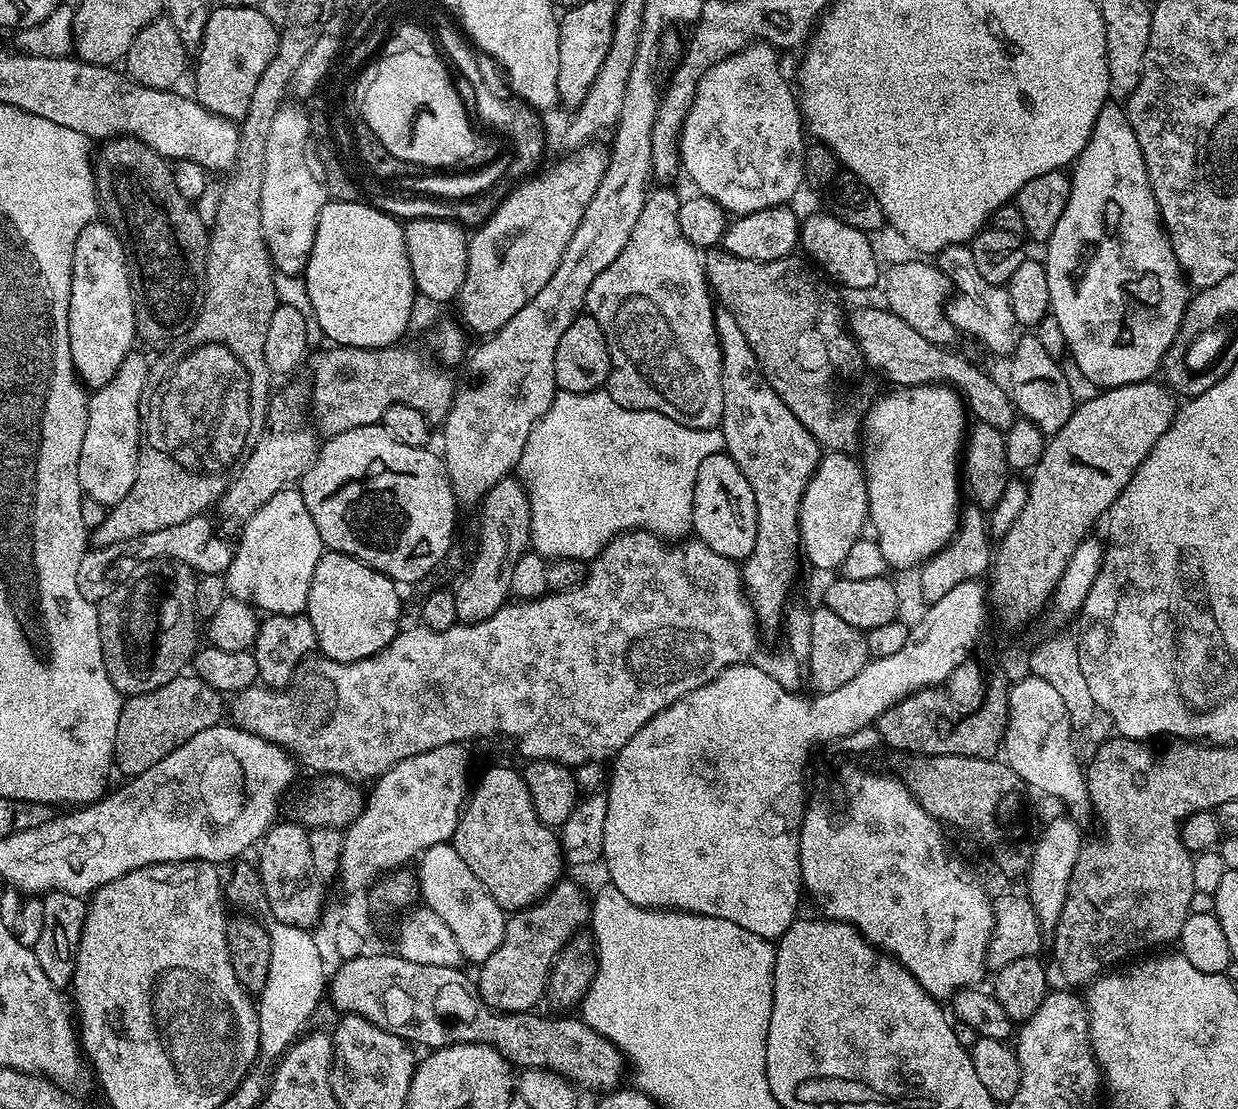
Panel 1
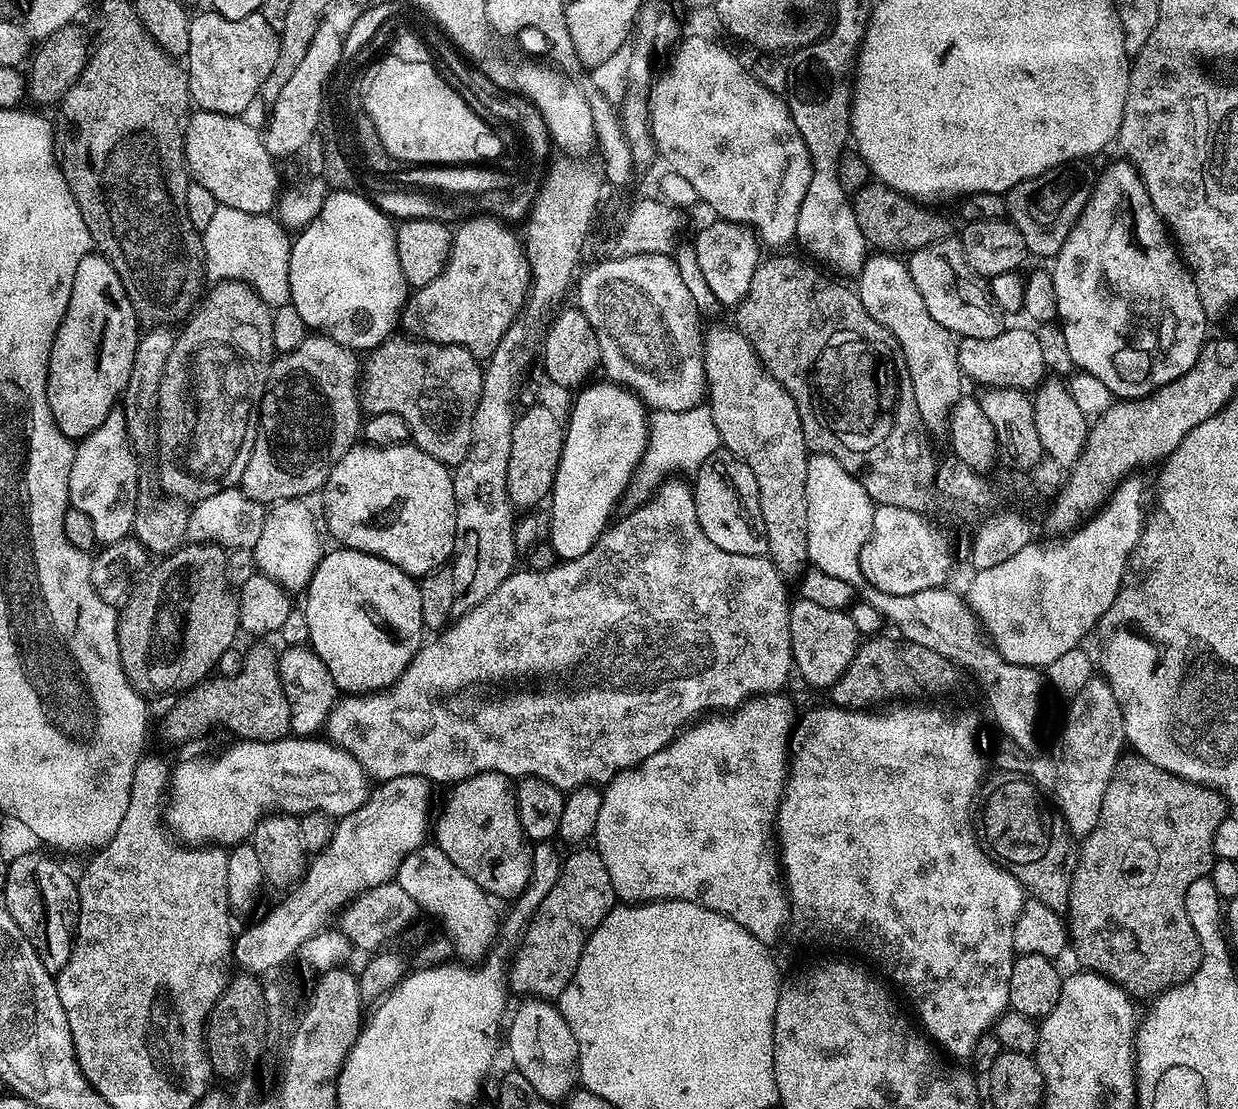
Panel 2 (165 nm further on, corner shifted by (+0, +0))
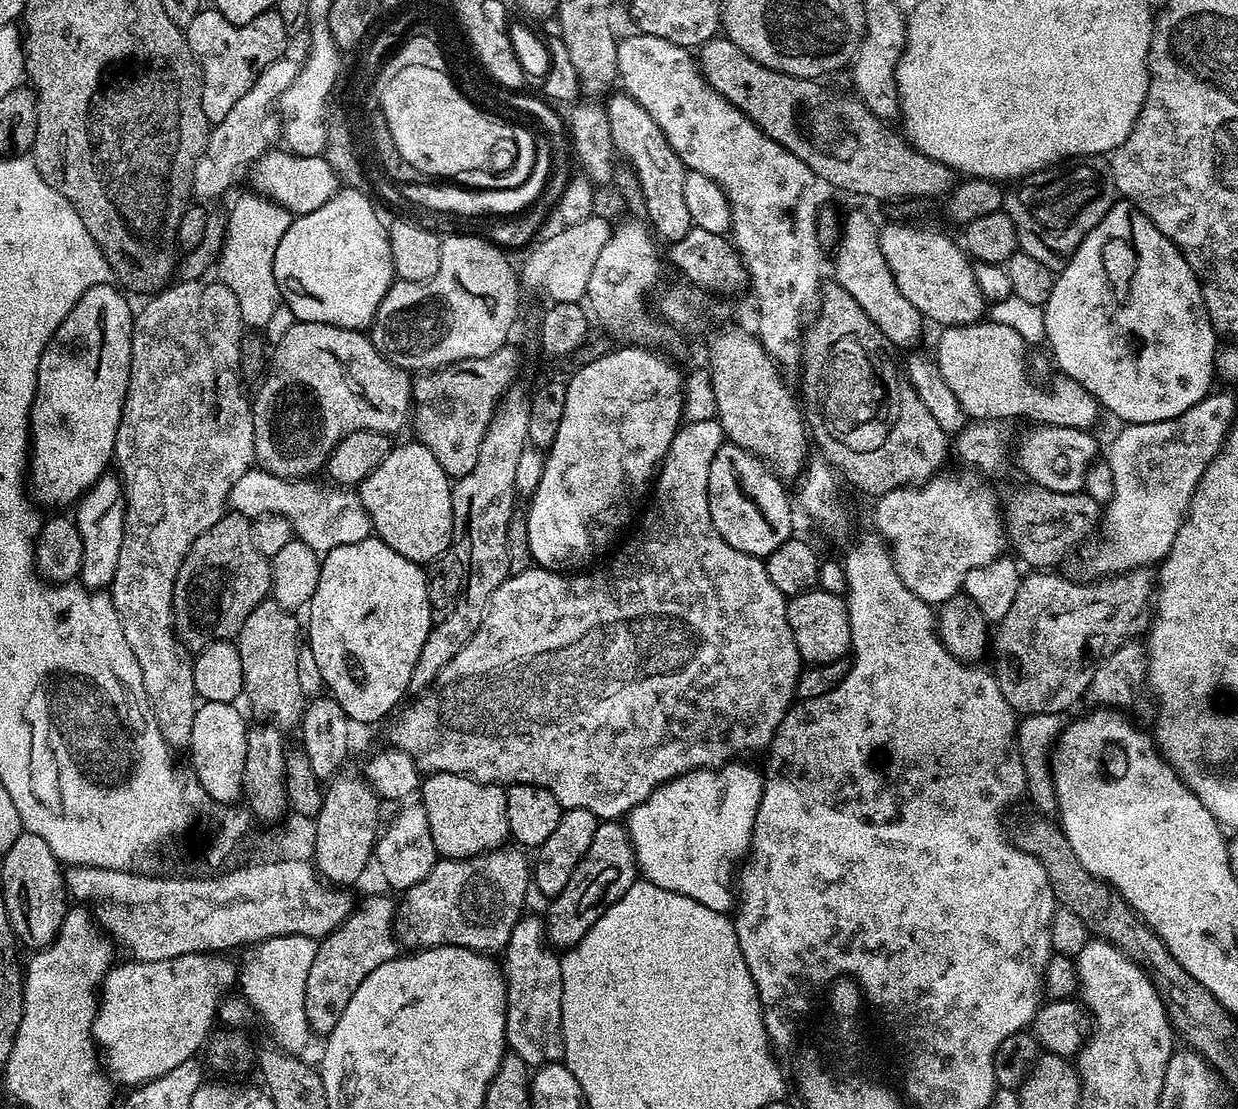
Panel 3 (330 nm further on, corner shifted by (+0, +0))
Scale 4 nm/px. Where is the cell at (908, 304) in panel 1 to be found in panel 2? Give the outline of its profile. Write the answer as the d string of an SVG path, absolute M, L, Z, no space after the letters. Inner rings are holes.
M1012 328L1002 330L994 340L982 338L964 338L959 341L961 373L969 381L985 384L985 389L1016 388L1019 390L1036 390L1040 388L1046 376L1042 346L1038 346L1035 331L1029 328Z

